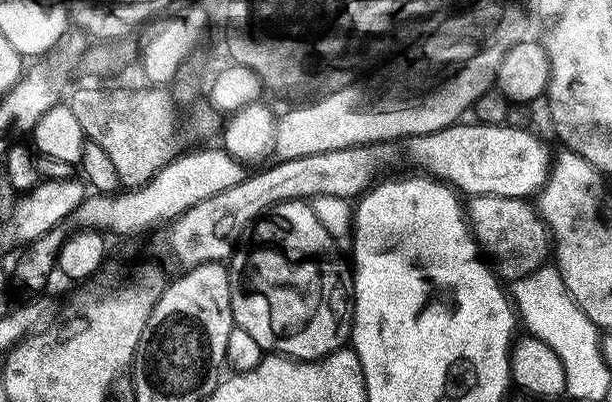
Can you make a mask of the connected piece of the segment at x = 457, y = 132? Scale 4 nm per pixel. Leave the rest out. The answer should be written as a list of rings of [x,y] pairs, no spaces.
[[[457,123],[440,133],[420,135],[409,142],[410,157],[420,167],[426,169],[429,176],[454,187],[469,198],[480,196],[500,196],[527,200],[537,196],[546,186],[553,171],[554,152],[530,131],[511,125],[485,125]]]

